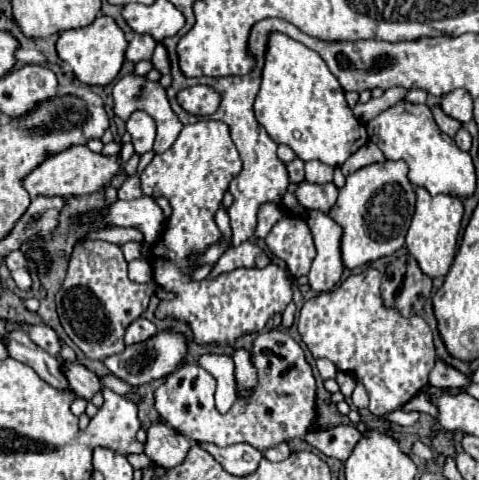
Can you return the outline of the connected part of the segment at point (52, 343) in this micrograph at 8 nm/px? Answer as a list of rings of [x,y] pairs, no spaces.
[[[33,325],[29,329],[29,339],[49,355],[59,357],[59,337],[49,325]]]

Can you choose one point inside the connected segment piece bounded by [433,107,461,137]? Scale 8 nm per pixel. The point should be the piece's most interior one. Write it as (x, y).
(449, 126)

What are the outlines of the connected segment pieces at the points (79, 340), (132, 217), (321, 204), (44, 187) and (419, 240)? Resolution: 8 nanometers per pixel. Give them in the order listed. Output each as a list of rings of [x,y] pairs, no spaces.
[[[79,241],[71,253],[67,277],[55,301],[61,325],[71,341],[89,359],[101,361],[125,349],[125,327],[141,317],[153,291],[153,281],[139,285],[127,277],[127,261],[119,245],[107,241]]]
[[[141,197],[133,201],[121,201],[109,205],[107,215],[101,217],[105,227],[135,227],[143,233],[145,243],[155,243],[165,223],[161,207],[153,197]]]
[[[303,181],[297,189],[297,199],[305,209],[317,209],[317,211],[329,211],[333,203],[337,201],[337,187],[333,183],[325,185],[313,185]]]
[[[71,145],[65,151],[59,151],[55,155],[47,155],[25,179],[23,187],[31,197],[35,195],[61,195],[61,197],[71,197],[71,195],[87,195],[97,191],[99,187],[109,185],[109,181],[115,177],[119,171],[117,157],[103,157],[101,153],[93,153],[87,145]]]
[[[419,187],[415,189],[415,193],[417,193],[417,207],[407,231],[407,249],[427,277],[431,279],[445,277],[457,251],[457,237],[459,237],[461,217],[463,217],[463,201],[451,195],[435,195],[435,197],[421,195]]]

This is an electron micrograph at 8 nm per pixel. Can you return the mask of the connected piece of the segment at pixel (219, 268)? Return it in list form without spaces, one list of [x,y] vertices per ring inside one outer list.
[[[245,241],[237,247],[229,247],[219,257],[219,261],[215,263],[209,277],[217,277],[217,275],[233,271],[237,267],[265,267],[265,265],[269,265],[267,255],[257,245],[253,245],[251,241]]]

